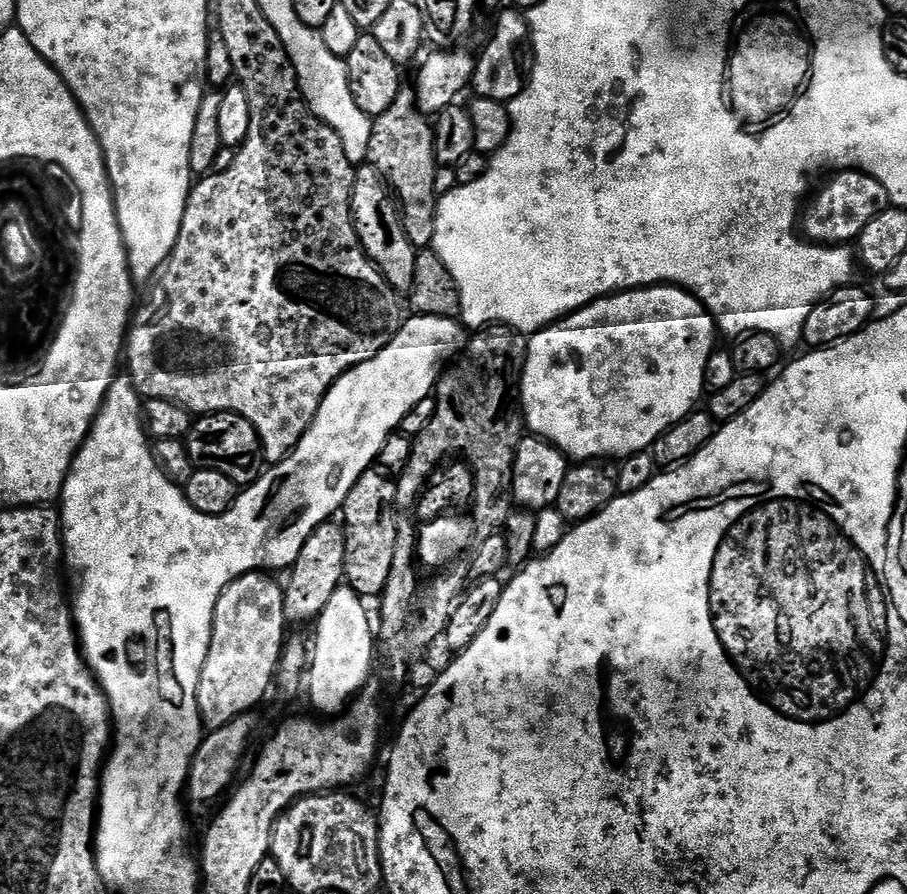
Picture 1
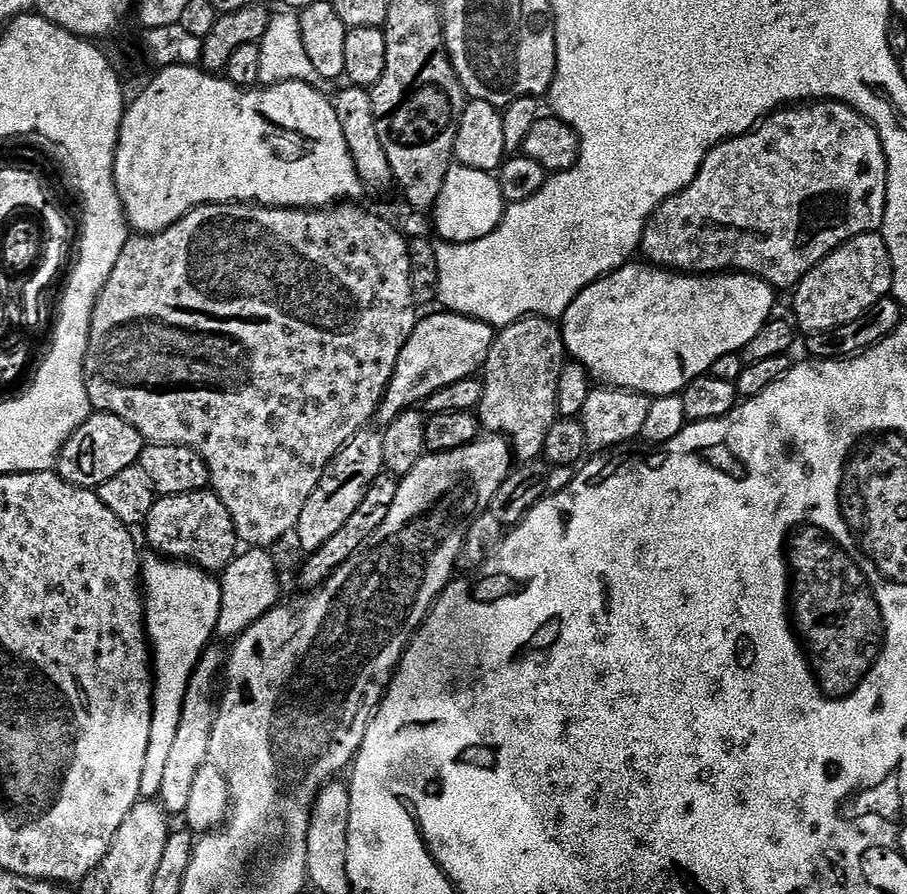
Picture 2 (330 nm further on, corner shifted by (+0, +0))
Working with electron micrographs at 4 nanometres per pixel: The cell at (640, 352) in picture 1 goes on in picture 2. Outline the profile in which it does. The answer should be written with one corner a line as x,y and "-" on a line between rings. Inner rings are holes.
629,262
622,268
608,273
602,279
596,280
589,288
584,288
578,298
564,311
562,317
562,331
564,333
564,347
567,355
575,363
582,365
588,371
589,377
593,381
604,386
614,388
626,388
630,392
640,392
643,396
655,398
657,396
675,396
683,393
684,387
690,382
694,382
700,376
711,373
714,362
731,352
739,353
762,330
762,326
773,319
772,307
776,304
777,289
772,285
759,280
756,276
745,276
743,274
677,274
672,270
665,270
647,263

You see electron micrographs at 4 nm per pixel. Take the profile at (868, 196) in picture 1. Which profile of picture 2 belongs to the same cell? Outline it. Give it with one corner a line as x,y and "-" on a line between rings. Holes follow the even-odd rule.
822,100
808,102
803,106
785,106
764,117
751,132
744,136
735,136
732,140
724,140
715,144
706,154
694,182
686,190
662,202
655,214
648,217
644,232
640,236
639,251
644,252
643,259
649,265
665,270
675,270
680,274
732,274
756,276
765,280
777,290
795,289
800,279
810,270
814,270
836,248
841,248
847,240
861,236
867,232
880,232
884,227
886,214
886,186
888,185
888,163
882,142
874,130
874,126
864,116
859,116
848,104
838,100

